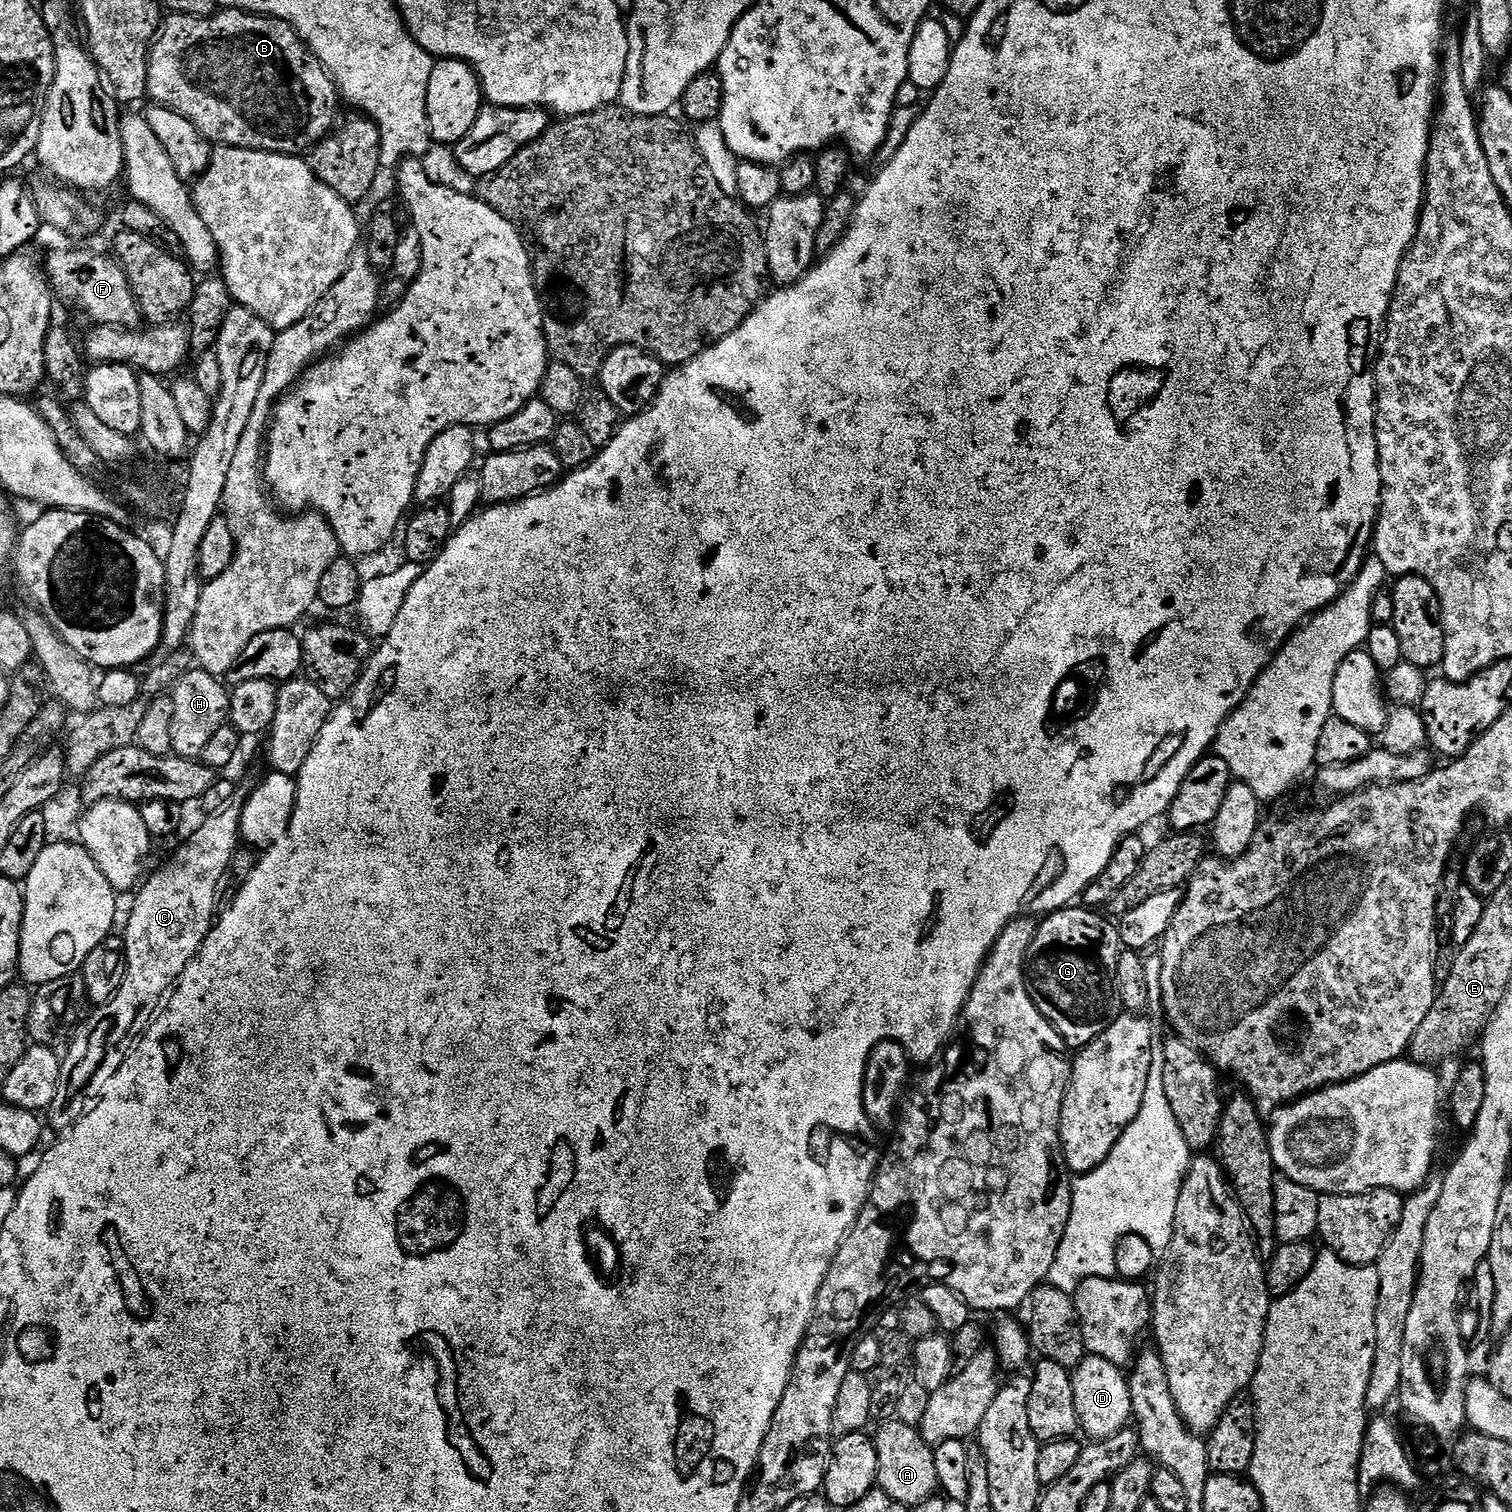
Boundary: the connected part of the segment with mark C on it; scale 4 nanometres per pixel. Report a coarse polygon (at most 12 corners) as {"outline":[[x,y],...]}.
{"outline":[[208,821],[135,893],[124,981],[60,1061],[47,1127],[67,1130],[204,945],[242,840]]}

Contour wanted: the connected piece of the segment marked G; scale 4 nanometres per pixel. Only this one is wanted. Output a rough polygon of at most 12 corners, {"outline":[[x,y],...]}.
{"outline":[[1095,911],[1043,917],[1028,993],[1069,1049],[1117,1019],[1118,944]]}

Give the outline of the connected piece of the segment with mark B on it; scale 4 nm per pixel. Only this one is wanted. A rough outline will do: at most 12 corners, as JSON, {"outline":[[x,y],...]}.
{"outline":[[169,15],[147,95],[229,148],[307,153],[342,95],[293,28]]}

